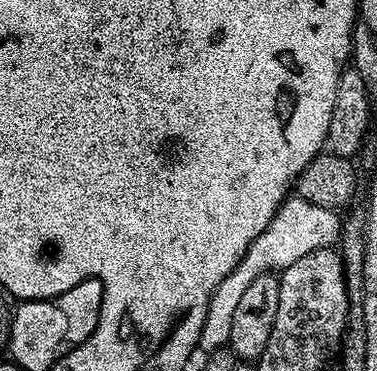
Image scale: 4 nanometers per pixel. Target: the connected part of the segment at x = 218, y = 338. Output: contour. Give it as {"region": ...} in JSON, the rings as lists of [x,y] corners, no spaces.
{"region":[[[294,194],[283,200],[264,234],[260,234],[260,238],[256,238],[252,246],[248,246],[236,270],[232,270],[232,274],[228,274],[228,278],[224,278],[224,282],[216,286],[208,302],[208,314],[200,330],[198,348],[207,354],[217,348],[227,347],[232,334],[232,313],[236,311],[240,298],[248,291],[248,286],[252,286],[256,278],[292,266],[292,262],[296,262],[296,258],[304,258],[304,254],[337,245],[342,234],[342,221],[343,217],[335,209],[318,206],[300,195]]]}

